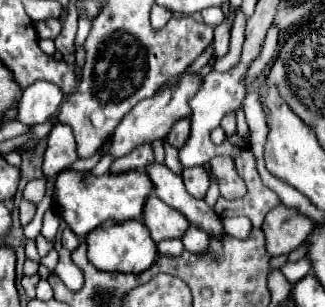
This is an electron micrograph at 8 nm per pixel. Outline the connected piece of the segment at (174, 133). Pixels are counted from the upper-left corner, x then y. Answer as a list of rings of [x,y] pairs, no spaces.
[[[177,120],[177,124],[173,124],[167,138],[169,138],[169,144],[173,144],[175,148],[181,148],[187,136],[189,136],[189,120]]]

